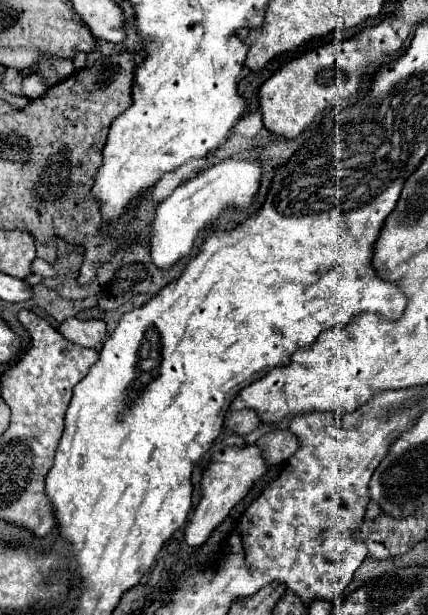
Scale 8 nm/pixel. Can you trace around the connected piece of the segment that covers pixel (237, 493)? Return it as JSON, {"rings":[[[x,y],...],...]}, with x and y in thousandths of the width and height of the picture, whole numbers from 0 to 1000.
{"rings":[[[575,725],[575,728],[523,728],[495,741],[486,751],[486,761],[477,764],[467,777],[467,816],[449,833],[449,842],[430,862],[430,878],[444,888],[467,888],[481,881],[491,865],[514,855],[537,829],[579,803],[589,784],[598,784],[621,767],[621,751],[603,732],[603,725]]]}

